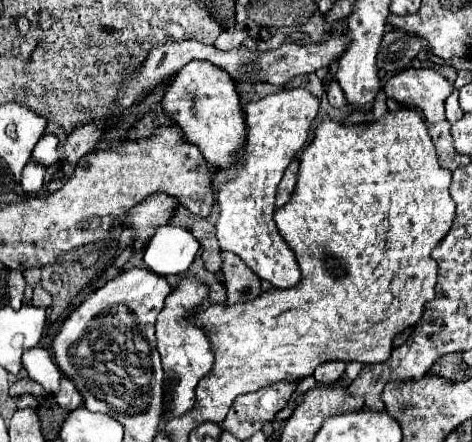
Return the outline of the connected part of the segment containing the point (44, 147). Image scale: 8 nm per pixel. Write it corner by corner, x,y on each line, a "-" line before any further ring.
51,133
43,135
41,141
35,145
31,159
45,161
45,165
55,165
57,163
57,145
59,145
57,135
51,135

